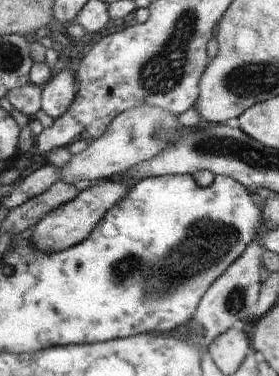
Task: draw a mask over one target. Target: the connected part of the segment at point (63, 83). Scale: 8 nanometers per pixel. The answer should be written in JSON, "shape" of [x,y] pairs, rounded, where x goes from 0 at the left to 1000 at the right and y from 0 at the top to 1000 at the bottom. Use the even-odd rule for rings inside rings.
{"shape":[[[247,181],[219,186],[147,234],[147,290],[201,316],[244,295],[272,258],[276,229],[265,189]]]}

